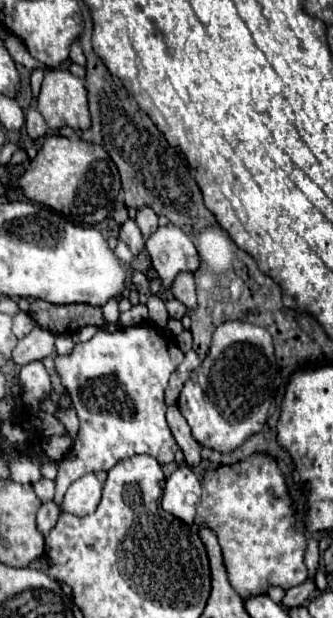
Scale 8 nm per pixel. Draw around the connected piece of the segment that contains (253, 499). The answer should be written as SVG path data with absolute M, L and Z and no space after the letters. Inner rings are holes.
M256 453L232 467L208 471L202 481L202 501L194 525L208 525L216 531L230 583L242 599L274 583L290 589L308 579L304 565L306 539L294 531L294 509L284 475L268 455Z

